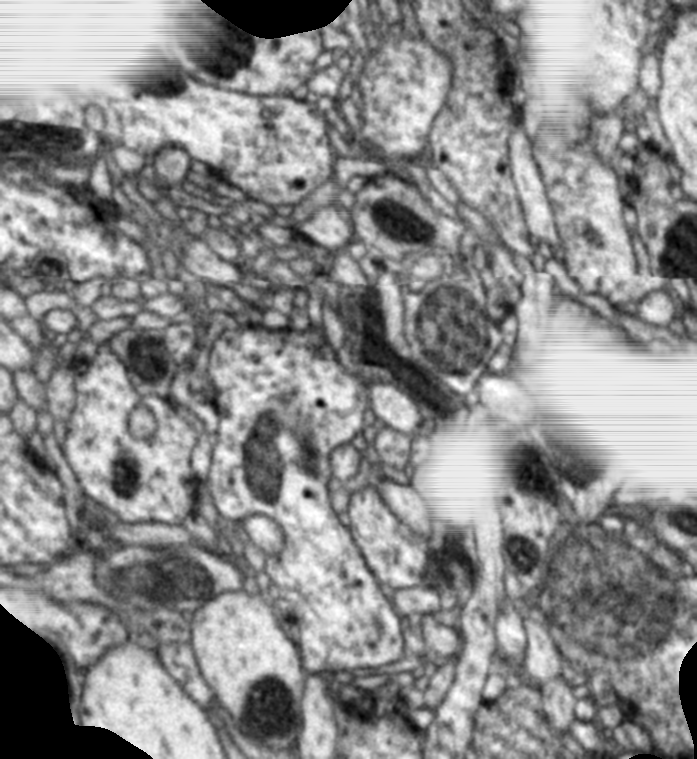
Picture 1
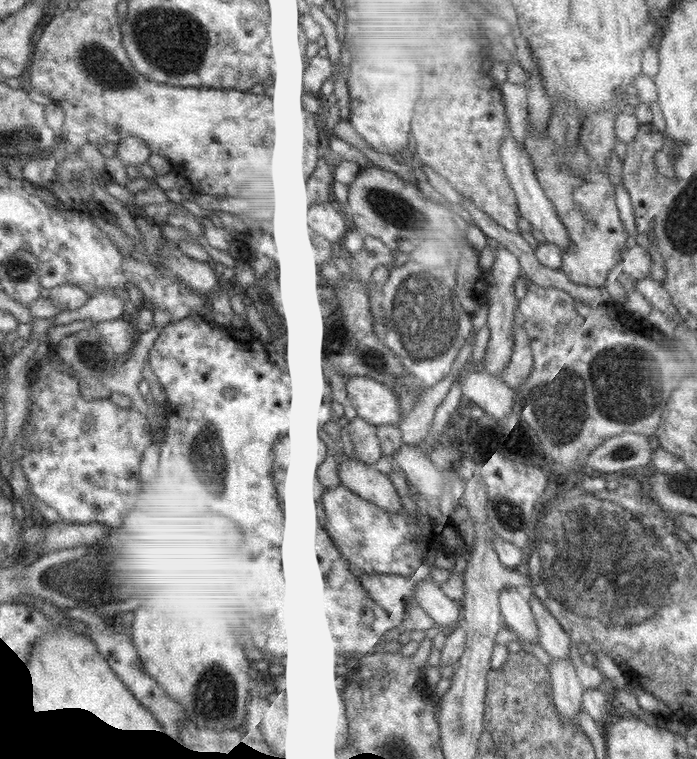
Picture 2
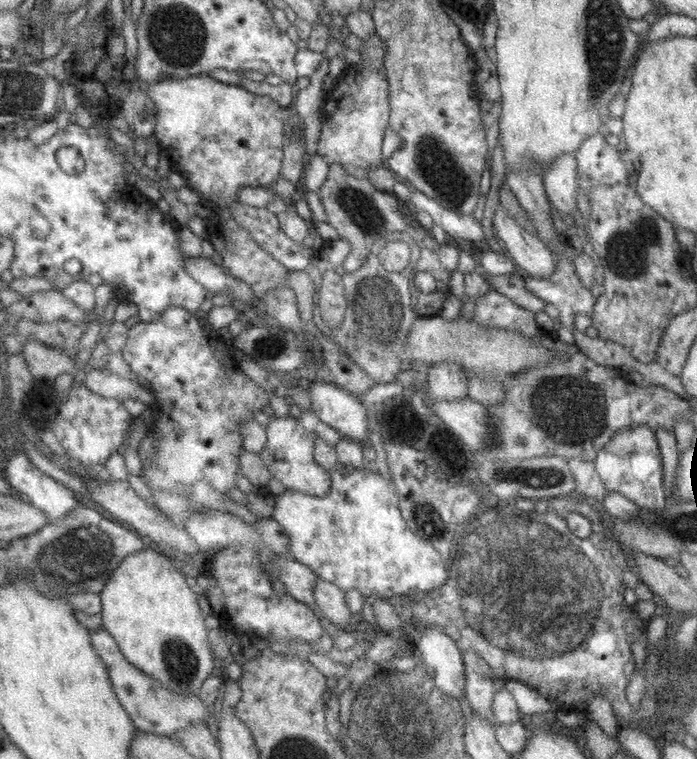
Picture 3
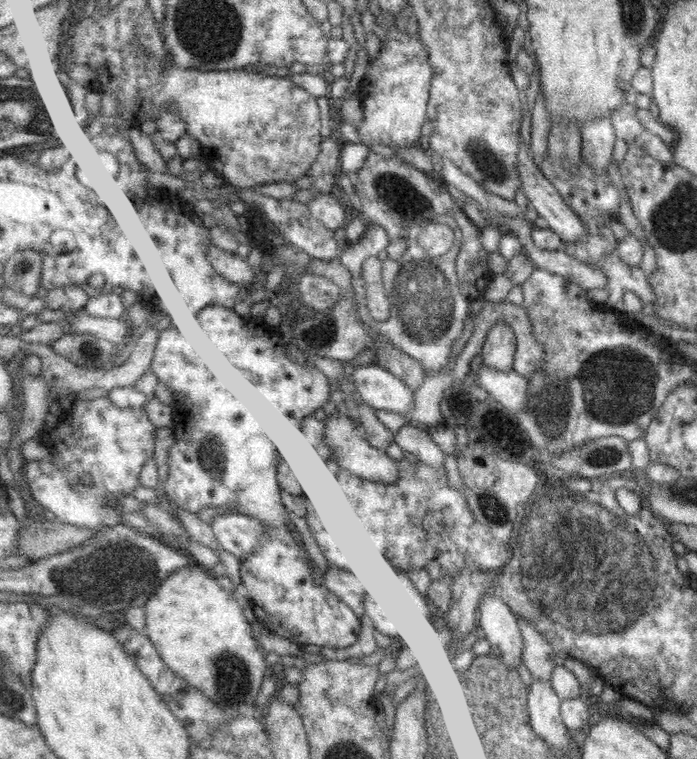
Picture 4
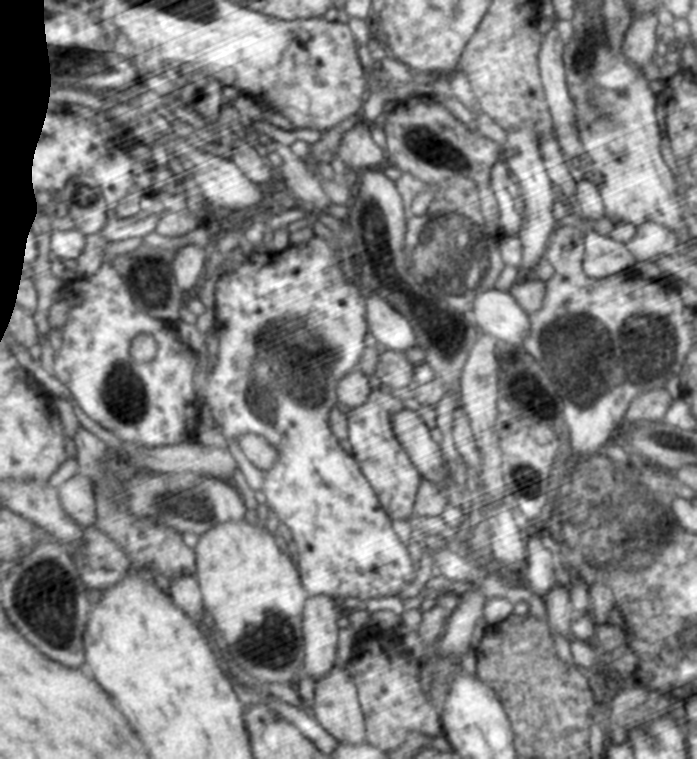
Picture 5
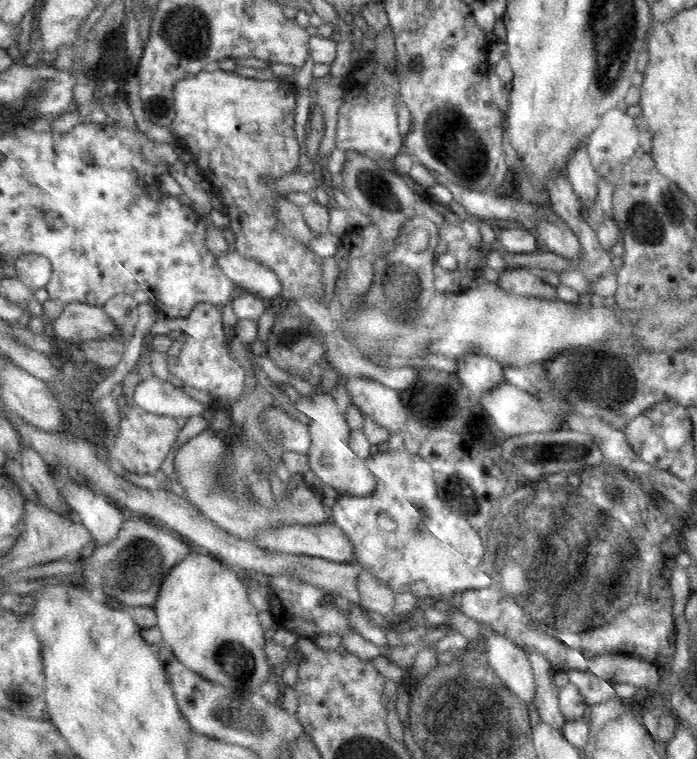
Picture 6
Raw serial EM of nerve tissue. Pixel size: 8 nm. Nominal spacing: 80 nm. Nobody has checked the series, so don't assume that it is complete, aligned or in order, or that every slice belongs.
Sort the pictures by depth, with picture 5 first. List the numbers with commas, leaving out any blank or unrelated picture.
5, 1, 2, 4, 3, 6

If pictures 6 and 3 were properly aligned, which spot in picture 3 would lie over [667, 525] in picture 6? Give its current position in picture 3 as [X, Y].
[628, 556]

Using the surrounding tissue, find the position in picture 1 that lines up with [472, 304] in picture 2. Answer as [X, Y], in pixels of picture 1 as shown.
[501, 318]

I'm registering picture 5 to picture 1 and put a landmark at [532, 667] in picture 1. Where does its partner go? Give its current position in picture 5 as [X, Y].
[532, 590]

